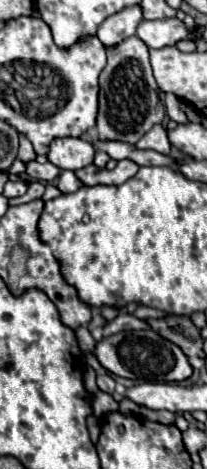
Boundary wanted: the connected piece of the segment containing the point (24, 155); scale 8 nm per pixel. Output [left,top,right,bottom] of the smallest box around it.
[17,135,35,161]

